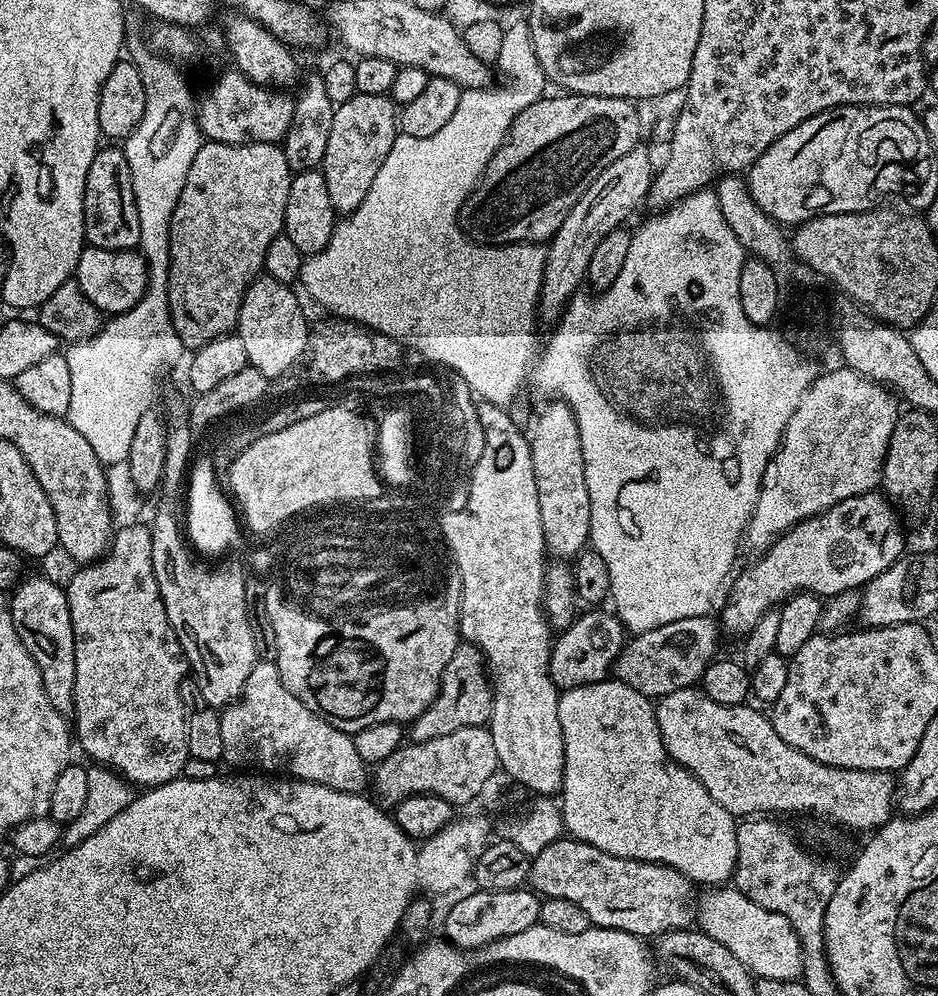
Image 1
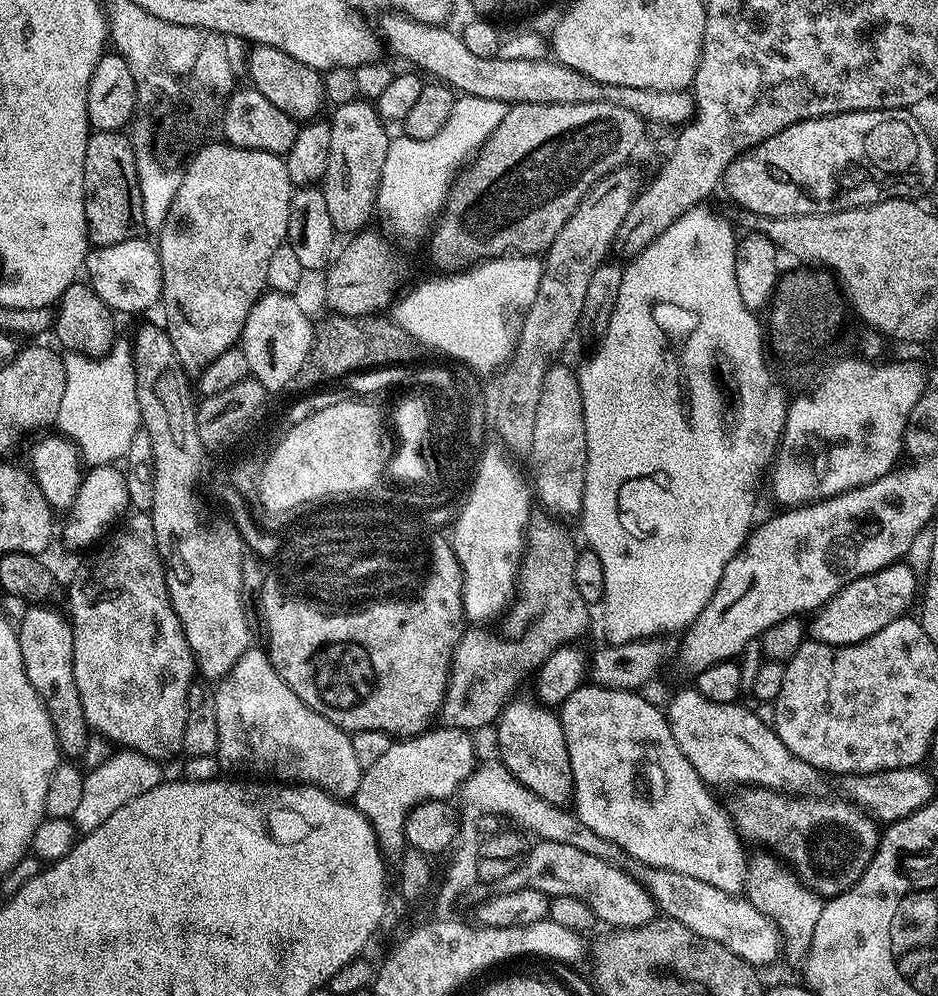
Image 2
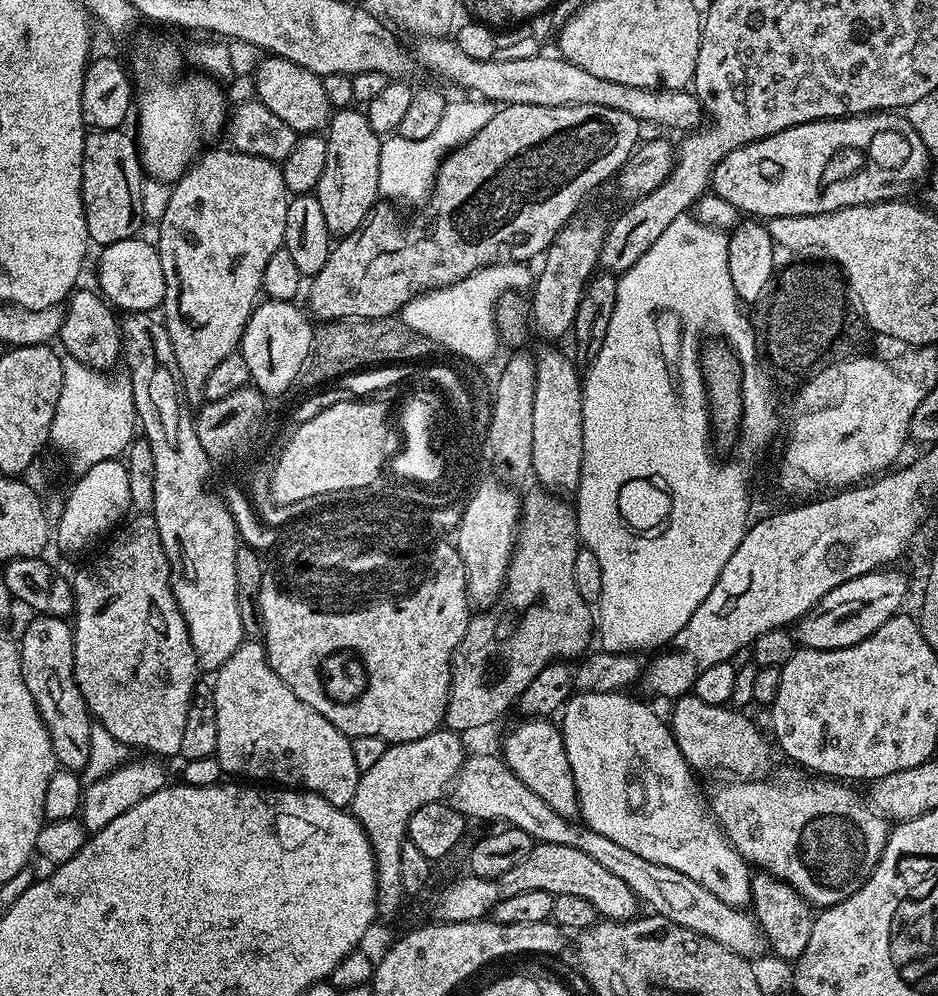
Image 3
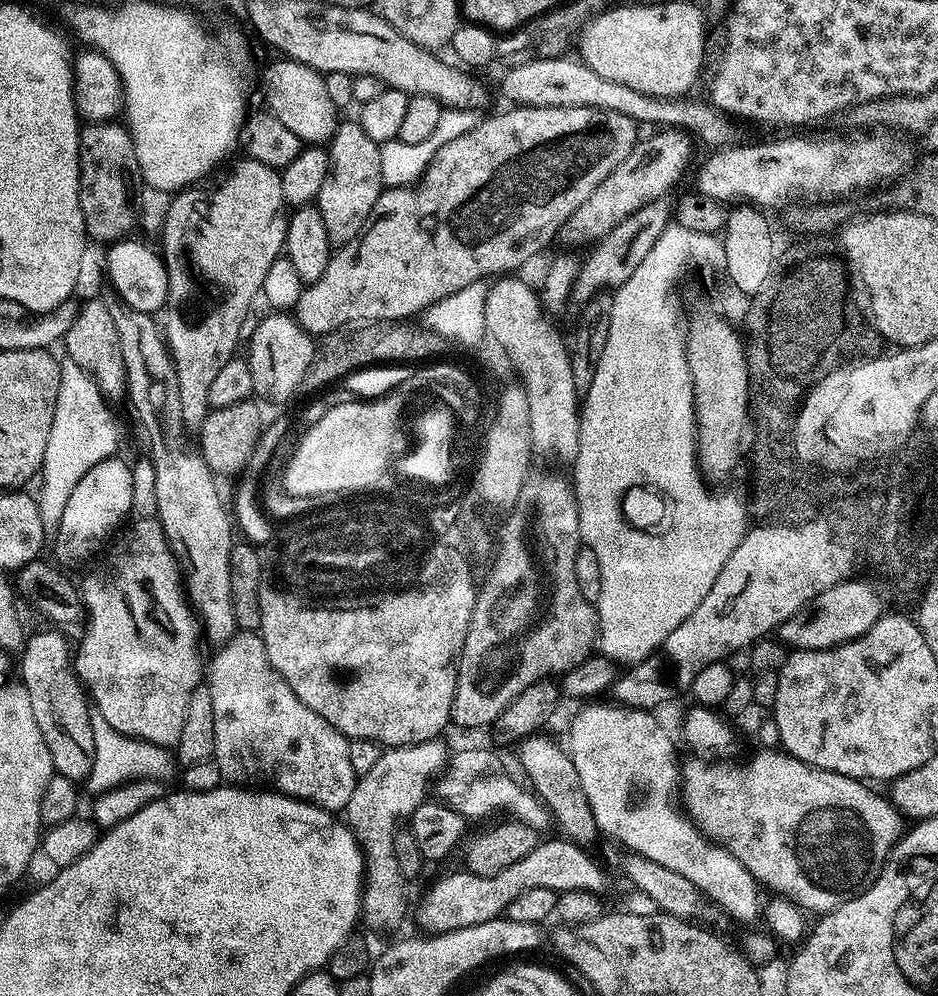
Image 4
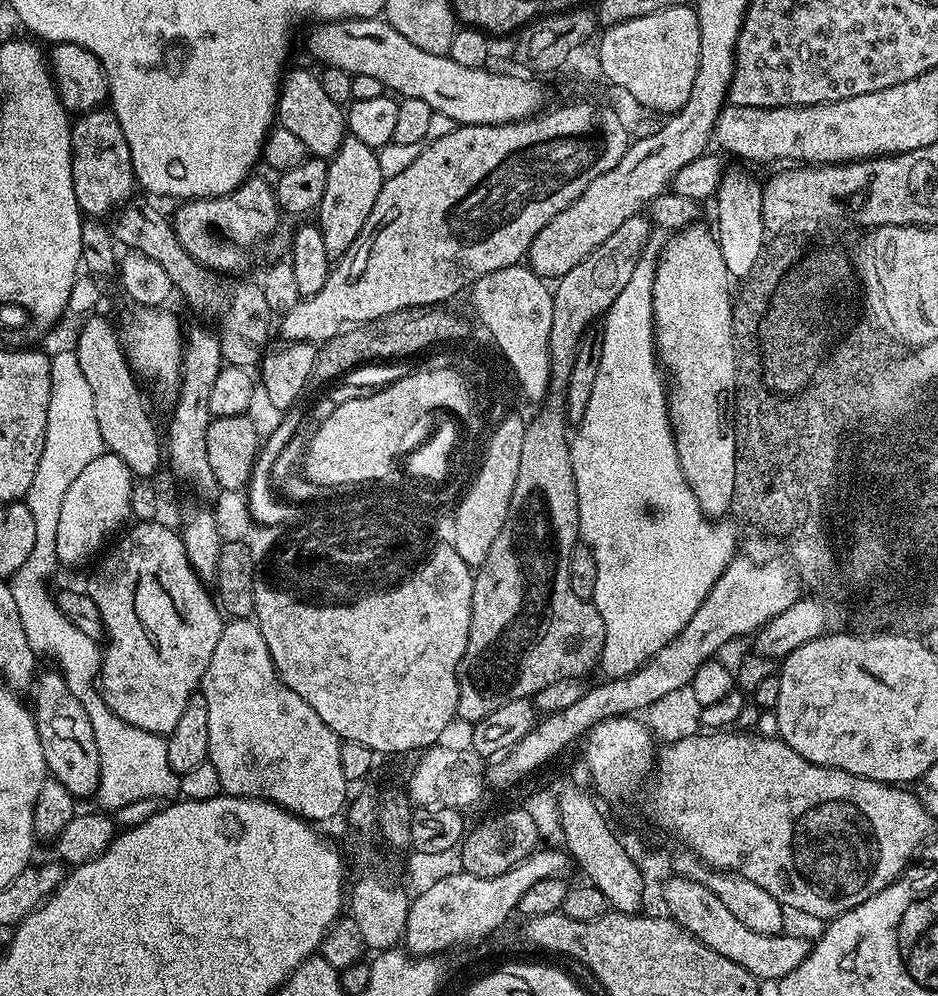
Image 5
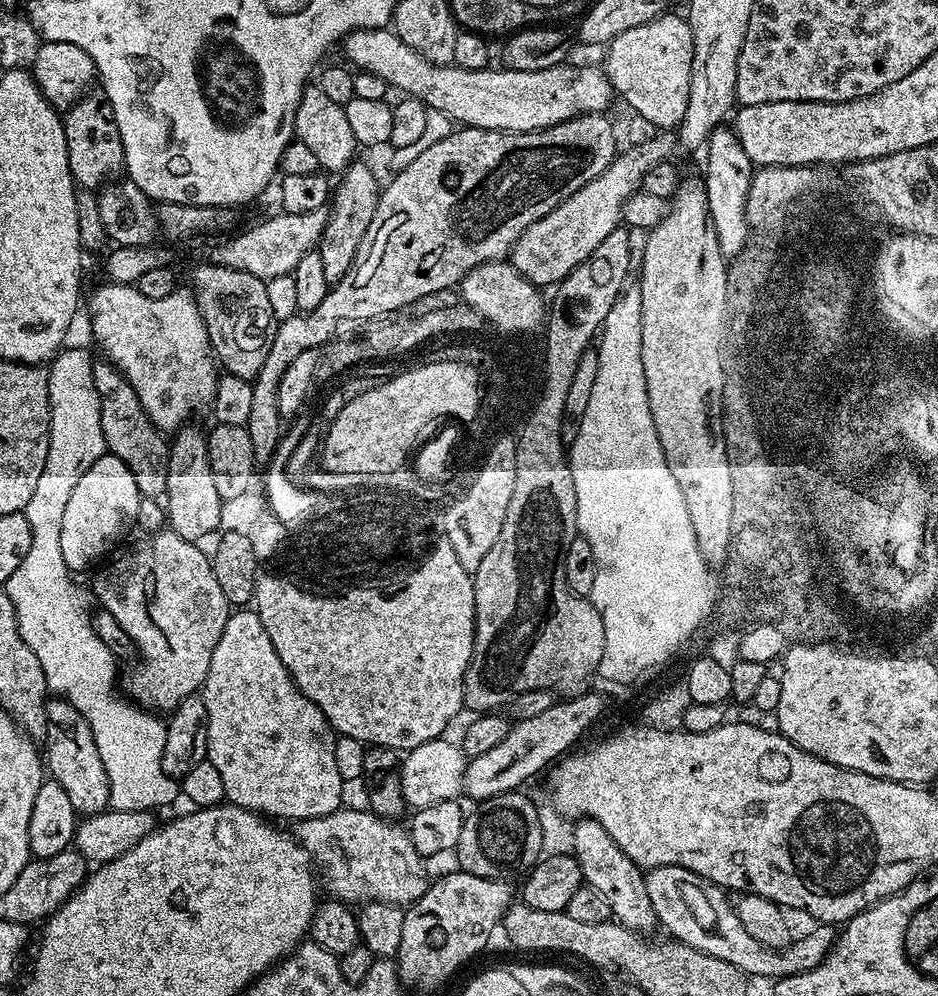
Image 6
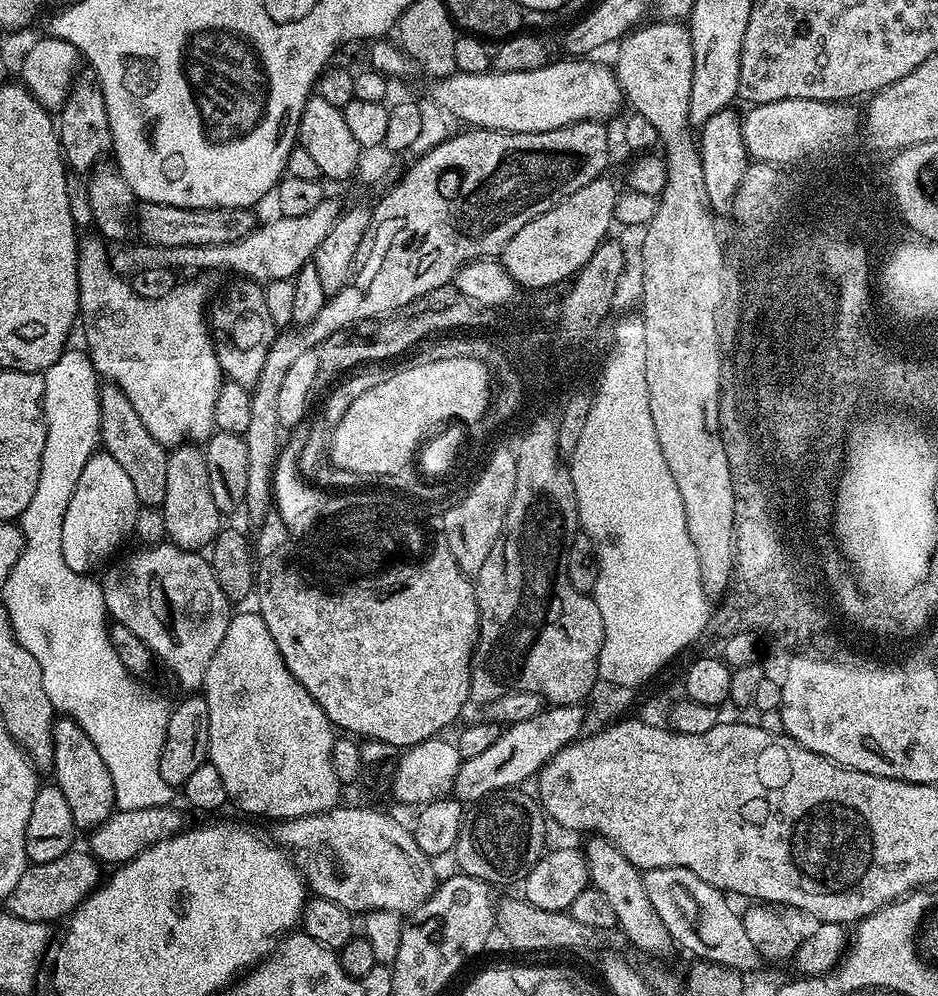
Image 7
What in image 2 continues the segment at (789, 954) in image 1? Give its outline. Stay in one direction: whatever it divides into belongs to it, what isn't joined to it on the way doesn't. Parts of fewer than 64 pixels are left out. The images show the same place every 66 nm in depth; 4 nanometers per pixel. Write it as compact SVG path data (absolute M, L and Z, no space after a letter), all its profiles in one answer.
M493 758L489 764L479 763L468 781L464 783L462 796L465 796L481 813L492 813L495 816L510 818L521 824L521 829L529 828L541 840L550 842L566 842L566 846L575 846L577 850L586 850L586 854L594 854L606 862L616 864L624 871L636 877L652 895L659 911L667 919L682 922L694 934L702 934L702 938L710 938L710 942L718 942L726 946L738 958L753 966L772 964L782 956L782 939L776 924L762 910L754 910L754 906L743 895L733 894L726 890L718 890L718 886L710 886L707 882L698 882L698 878L690 878L686 874L678 874L665 868L649 868L648 865L627 856L612 842L594 834L588 826L576 817L575 811L567 807L551 804L538 794L534 794L499 759Z

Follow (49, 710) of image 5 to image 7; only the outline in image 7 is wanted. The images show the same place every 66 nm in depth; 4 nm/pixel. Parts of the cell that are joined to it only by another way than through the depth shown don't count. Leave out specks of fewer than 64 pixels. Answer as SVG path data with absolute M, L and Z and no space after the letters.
M60 718L53 723L52 741L54 782L60 787L62 794L66 794L66 803L70 805L70 814L74 814L77 829L95 830L112 817L116 808L114 782L110 778L110 770L106 770L106 762L102 762L94 742L90 742L90 738L86 738L84 731L72 720Z

